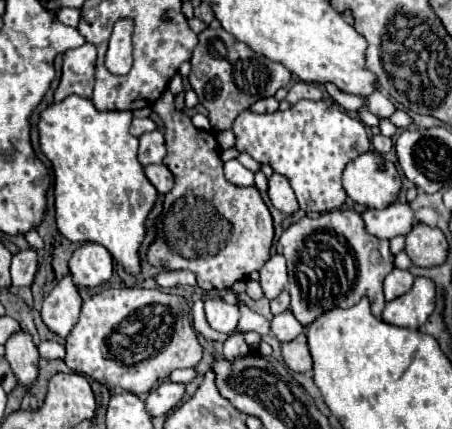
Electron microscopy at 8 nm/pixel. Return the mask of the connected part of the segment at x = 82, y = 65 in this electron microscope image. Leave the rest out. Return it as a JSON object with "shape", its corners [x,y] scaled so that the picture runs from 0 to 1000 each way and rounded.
{"shape":[[[184,103],[139,126],[139,172],[131,205],[122,210],[122,238],[157,219],[201,228],[210,186],[210,135],[215,112],[206,103]]]}

